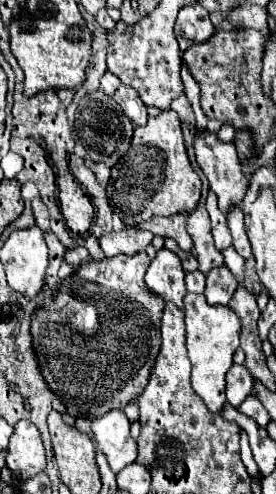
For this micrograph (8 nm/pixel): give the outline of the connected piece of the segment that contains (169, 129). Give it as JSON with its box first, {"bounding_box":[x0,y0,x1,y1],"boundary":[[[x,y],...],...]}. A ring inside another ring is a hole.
{"bounding_box":[107,110,201,226],"boundary":[[[151,110],[147,124],[135,126],[129,152],[111,168],[107,184],[109,206],[115,214],[119,210],[119,216],[127,226],[137,226],[153,216],[189,214],[197,208],[199,198],[201,180],[189,164],[177,112]]]}

